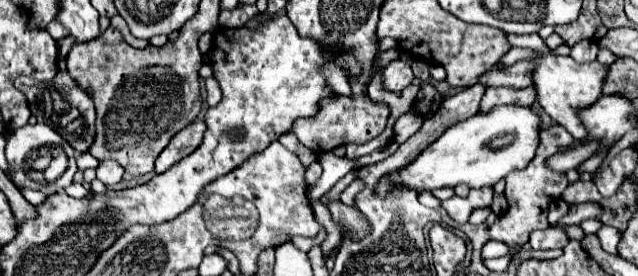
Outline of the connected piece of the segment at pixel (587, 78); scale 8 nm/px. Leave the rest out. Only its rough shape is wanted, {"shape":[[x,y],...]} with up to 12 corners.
{"shape":[[505,34],[529,48],[539,106],[573,138],[575,108],[601,96],[607,66],[543,50],[539,34]]}

